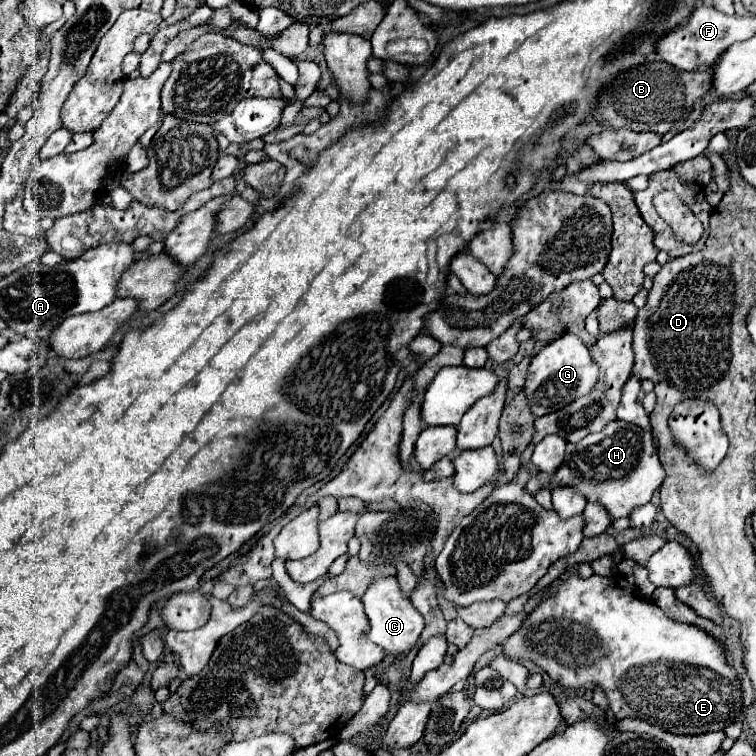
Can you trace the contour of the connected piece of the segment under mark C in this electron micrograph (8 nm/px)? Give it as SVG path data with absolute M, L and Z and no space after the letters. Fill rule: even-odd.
M383 577L379 581L373 581L373 585L369 585L369 589L363 595L363 605L365 605L365 613L369 617L369 623L371 623L369 639L375 645L383 647L385 653L403 655L415 645L415 641L419 639L419 635L423 631L423 617L413 607L409 597L401 591L395 577Z

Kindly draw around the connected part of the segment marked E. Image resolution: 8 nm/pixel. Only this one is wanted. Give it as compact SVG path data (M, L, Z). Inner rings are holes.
M575 571L563 573L557 593L551 593L523 621L519 631L503 641L503 651L511 659L533 661L561 685L593 689L597 683L603 687L609 699L609 709L617 719L643 719L677 735L723 731L741 719L743 697L739 677L735 667L727 661L725 645L695 625L683 625L665 617L665 613L661 613L653 601L635 595L635 587L621 579L613 585L607 585L599 575L581 579Z

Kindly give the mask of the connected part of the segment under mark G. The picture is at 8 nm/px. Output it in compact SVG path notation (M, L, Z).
M565 333L553 343L545 345L531 361L527 377L525 377L525 393L531 411L535 417L555 413L557 409L563 409L569 405L569 401L575 401L577 397L589 395L593 391L593 383L599 379L599 365L593 361L589 347L573 333Z

